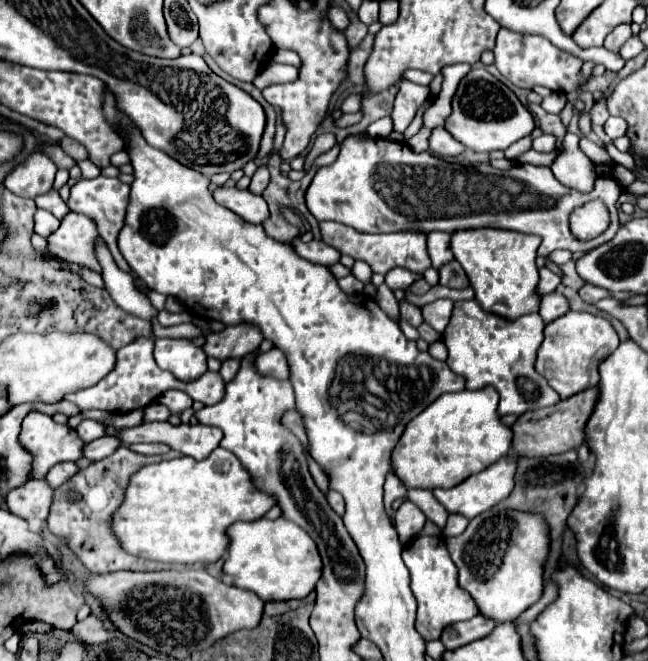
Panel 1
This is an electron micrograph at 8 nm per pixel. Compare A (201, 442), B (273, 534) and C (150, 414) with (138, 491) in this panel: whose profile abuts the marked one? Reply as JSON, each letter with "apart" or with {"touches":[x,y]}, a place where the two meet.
{"A":{"touches":[201,459]},"B":{"touches":[238,521]},"C":"apart"}

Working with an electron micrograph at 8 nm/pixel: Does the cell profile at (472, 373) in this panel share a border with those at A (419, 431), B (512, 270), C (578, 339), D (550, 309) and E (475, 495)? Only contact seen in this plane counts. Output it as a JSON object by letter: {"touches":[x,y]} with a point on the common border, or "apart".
{"A":{"touches":[494,389]},"B":{"touches":[501,315]},"C":{"touches":[538,372]},"D":{"touches":[541,317]},"E":"apart"}

